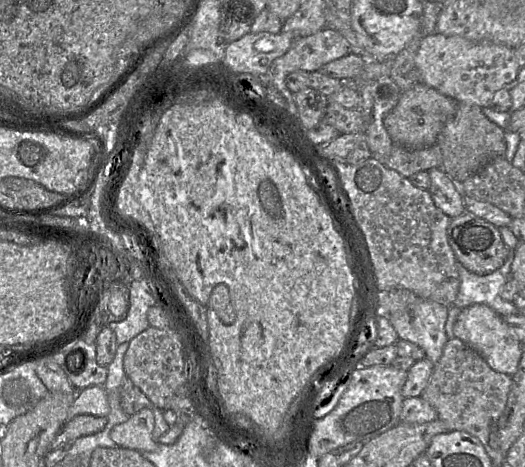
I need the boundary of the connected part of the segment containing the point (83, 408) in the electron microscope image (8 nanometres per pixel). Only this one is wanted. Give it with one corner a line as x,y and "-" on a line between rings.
91,386
76,391
76,398
68,410
67,420
80,414
107,417
110,408
103,386

